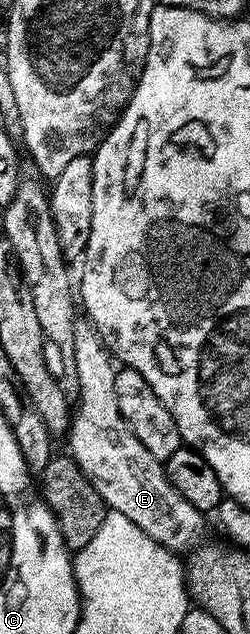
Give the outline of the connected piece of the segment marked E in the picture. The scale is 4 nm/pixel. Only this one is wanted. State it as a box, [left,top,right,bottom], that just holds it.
[67,316,206,551]

